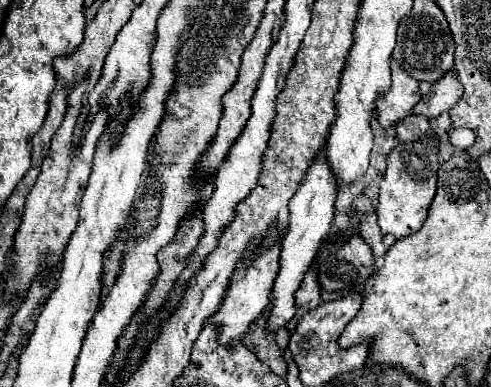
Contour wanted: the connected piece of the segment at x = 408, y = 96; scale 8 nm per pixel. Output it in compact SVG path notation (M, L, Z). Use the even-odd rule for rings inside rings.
M391 59L391 89L377 97L377 115L381 125L387 129L407 117L419 99L421 93L417 81L413 81L413 77L409 77L401 65Z

